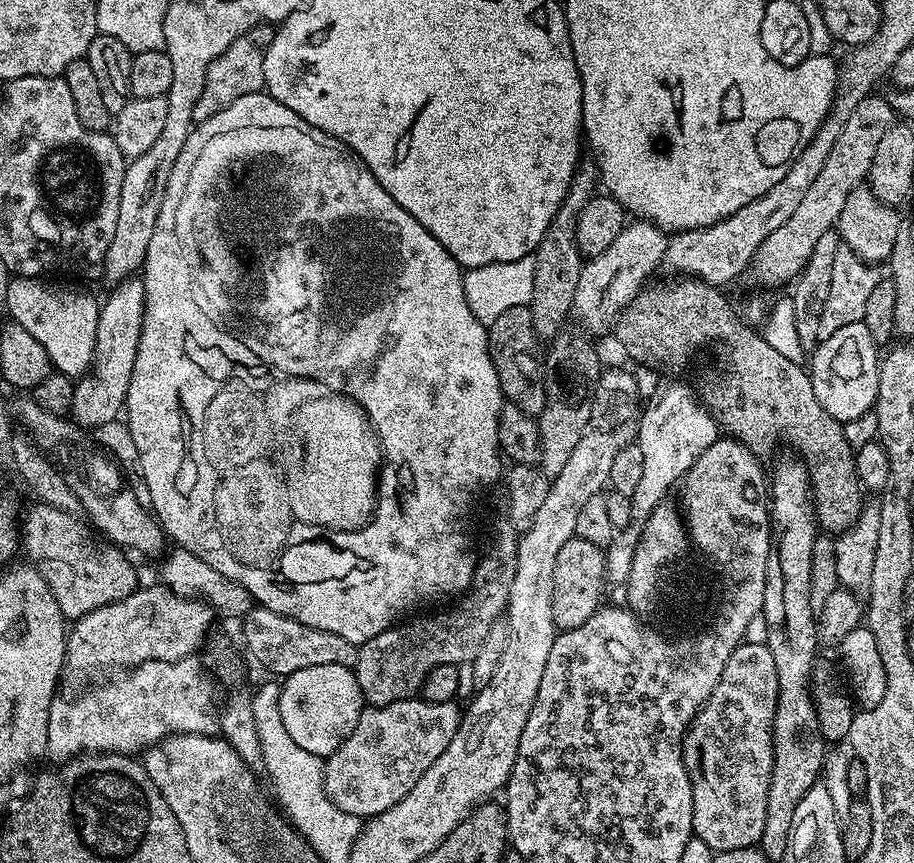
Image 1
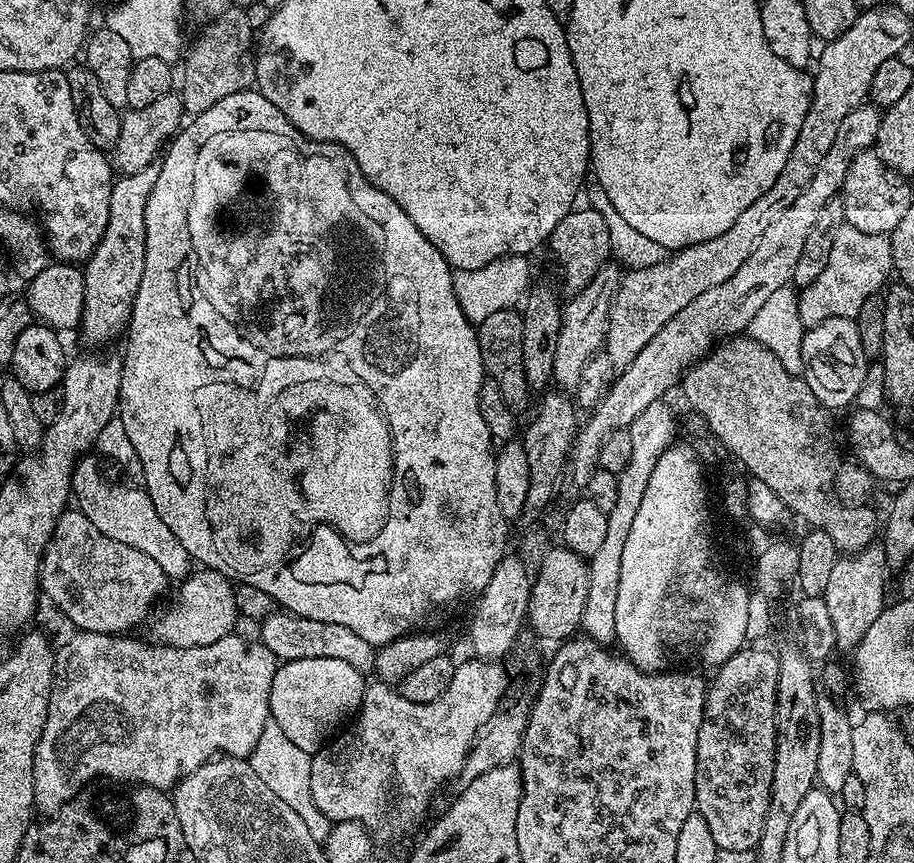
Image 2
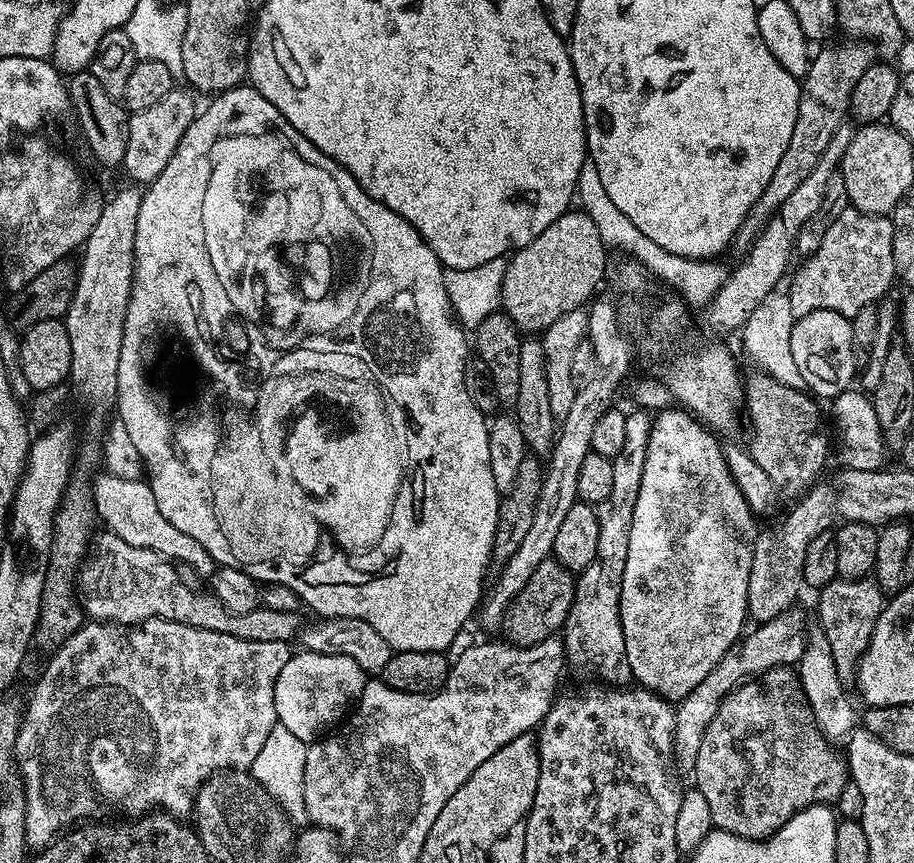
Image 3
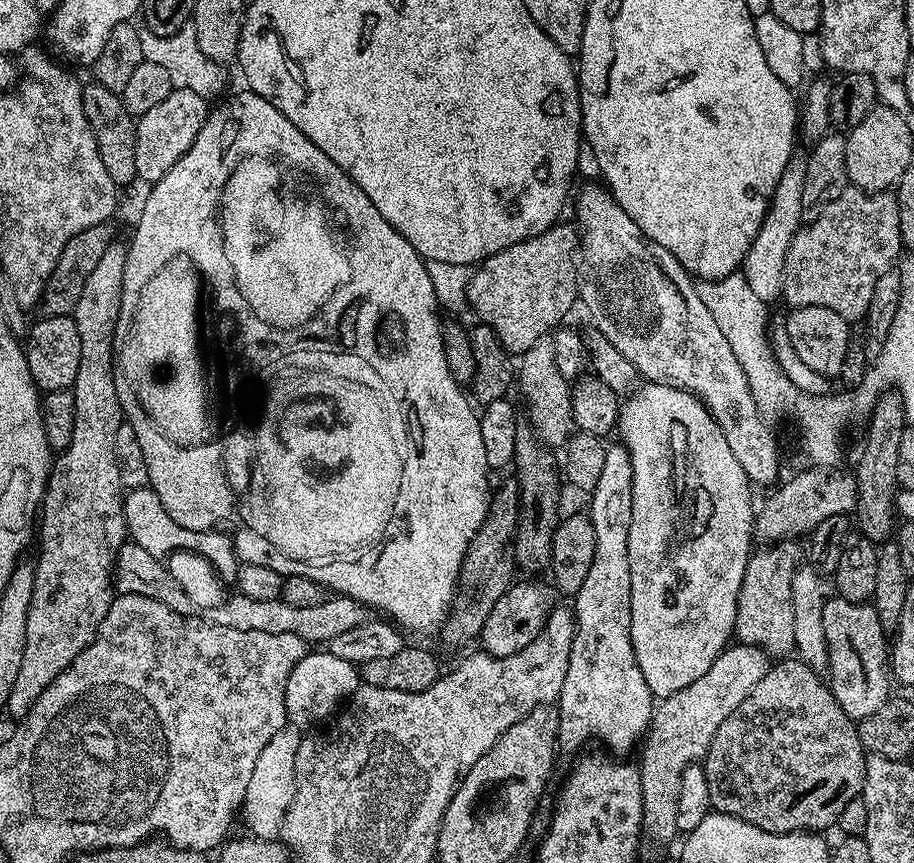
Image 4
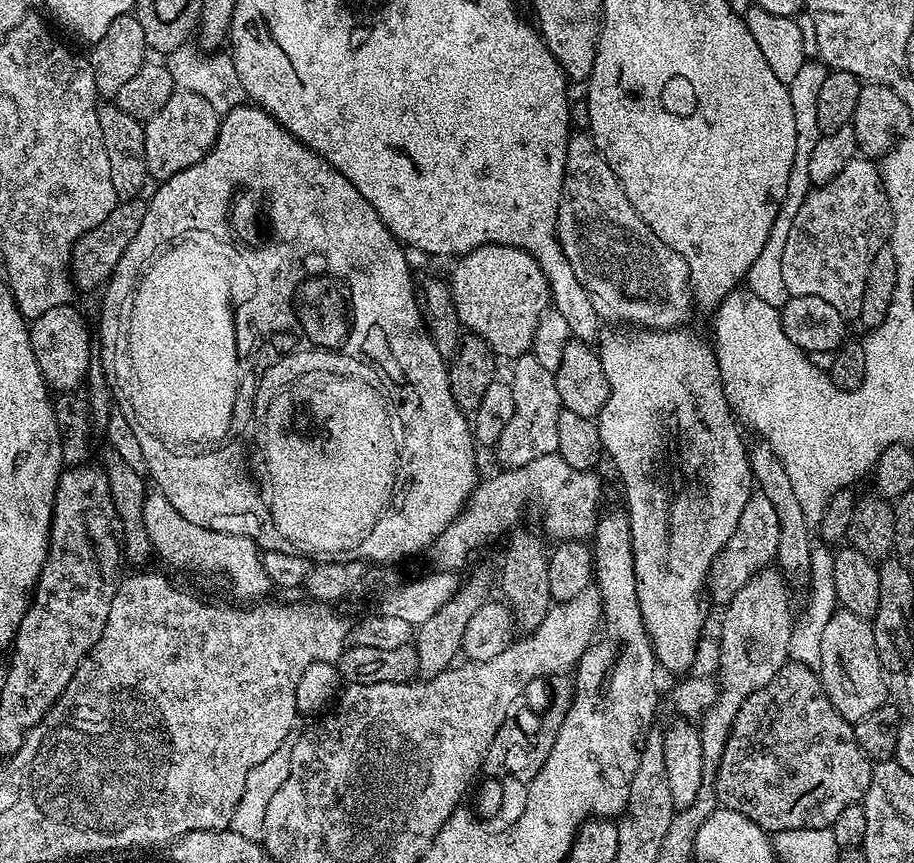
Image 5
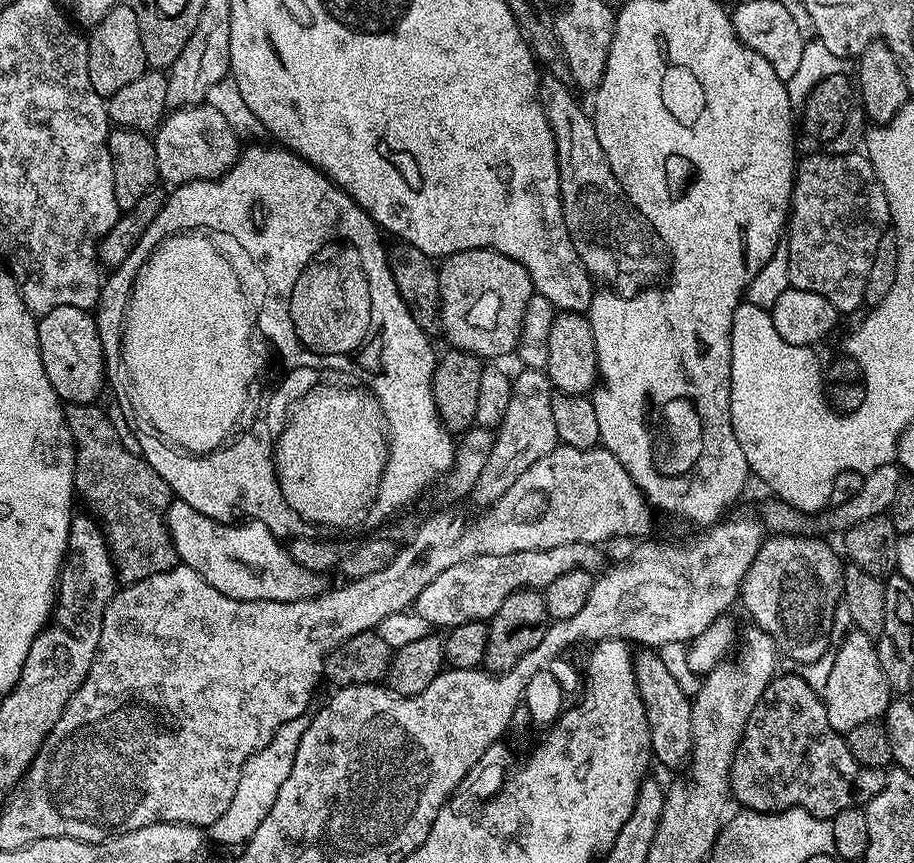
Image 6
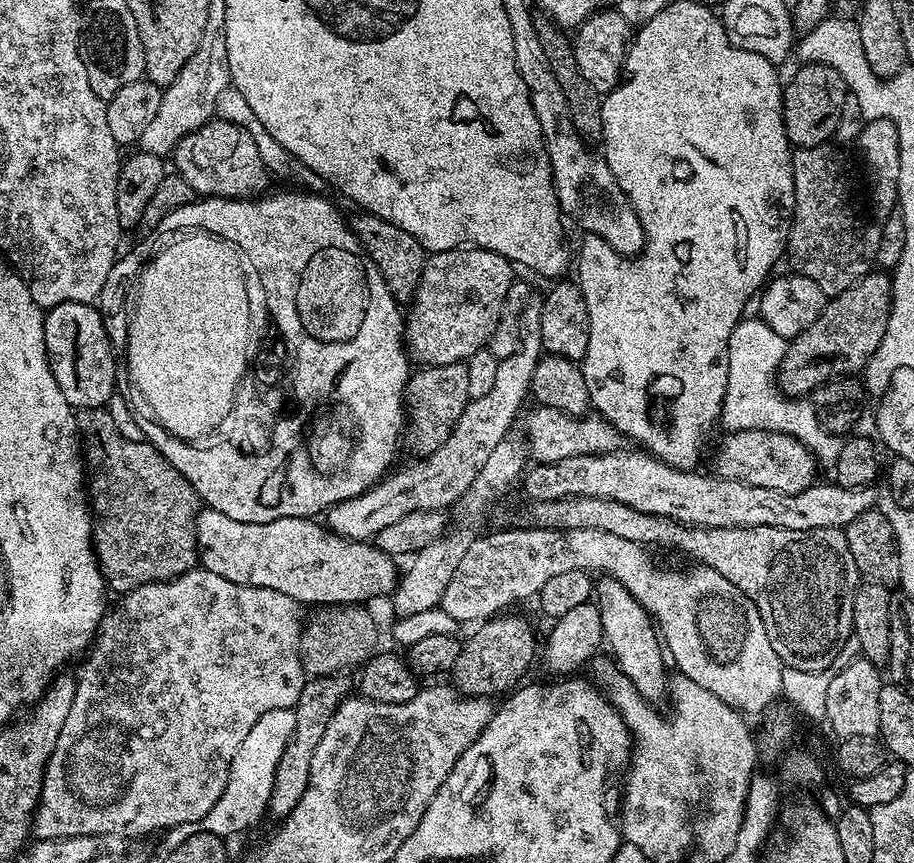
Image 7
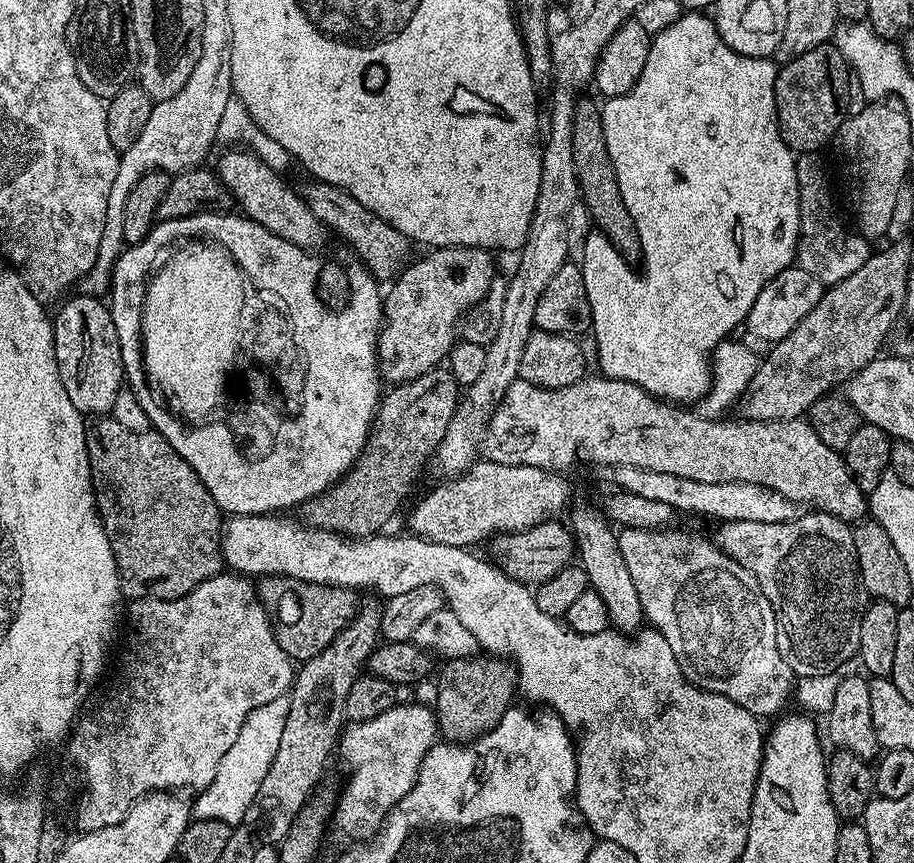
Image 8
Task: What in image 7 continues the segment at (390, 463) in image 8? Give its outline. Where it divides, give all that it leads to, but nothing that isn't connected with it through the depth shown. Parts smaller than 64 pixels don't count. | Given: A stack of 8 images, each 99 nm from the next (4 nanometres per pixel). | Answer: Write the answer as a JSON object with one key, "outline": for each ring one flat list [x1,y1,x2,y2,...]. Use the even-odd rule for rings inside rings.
{"outline":[[467,363,429,364,420,366,411,373,406,389,406,440,412,443,417,457,429,456,436,452,454,430,462,410,468,405,468,380,466,379]]}

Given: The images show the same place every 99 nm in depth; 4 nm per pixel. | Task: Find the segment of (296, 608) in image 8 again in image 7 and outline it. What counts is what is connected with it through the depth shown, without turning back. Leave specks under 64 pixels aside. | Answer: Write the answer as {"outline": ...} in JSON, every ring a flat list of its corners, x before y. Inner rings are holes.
{"outline":[[359,603,324,606,312,621,303,625,300,634,300,661,304,663,304,671,309,677,334,676,347,673,347,668,359,669,371,656,375,656,380,644,380,628,376,620]]}

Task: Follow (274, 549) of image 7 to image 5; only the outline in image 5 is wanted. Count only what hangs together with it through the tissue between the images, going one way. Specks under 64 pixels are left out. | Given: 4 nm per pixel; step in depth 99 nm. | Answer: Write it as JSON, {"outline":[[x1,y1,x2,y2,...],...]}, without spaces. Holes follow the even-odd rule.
{"outline":[[152,490,144,497,140,523,145,534,148,535,148,541,152,544,152,552,160,555,168,564,173,564,176,568,193,568,196,572,224,572,226,579,232,583,232,592,236,596,264,596,268,588,273,587,273,582,263,570,261,564,261,553,256,552,257,541,251,535,239,536,238,534,219,533,218,530,210,530,202,526,196,526,192,522,186,522,170,502,159,490]]}

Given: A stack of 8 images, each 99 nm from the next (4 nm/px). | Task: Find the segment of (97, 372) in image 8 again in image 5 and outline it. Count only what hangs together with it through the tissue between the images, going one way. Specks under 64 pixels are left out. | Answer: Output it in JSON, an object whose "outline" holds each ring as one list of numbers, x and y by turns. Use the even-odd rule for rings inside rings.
{"outline":[[63,304,46,310,46,314,31,321,28,333,30,346,34,346,34,358,38,358,38,370,42,370,49,389,57,393,74,392,87,381,88,367,94,362,94,340,88,337,88,324,76,306]]}

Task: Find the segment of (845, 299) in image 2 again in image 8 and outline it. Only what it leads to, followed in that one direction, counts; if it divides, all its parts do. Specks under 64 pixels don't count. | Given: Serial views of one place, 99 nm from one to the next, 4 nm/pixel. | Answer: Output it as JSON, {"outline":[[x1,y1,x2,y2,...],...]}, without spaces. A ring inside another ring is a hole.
{"outline":[[802,152,796,156,800,237,796,243,795,263,806,270,806,274,814,274,818,282,831,286,850,278,854,270,862,270,874,248,867,237,852,228,851,232,840,221,836,204,832,201,832,188,828,185,828,172,824,169,822,157,815,152]]}

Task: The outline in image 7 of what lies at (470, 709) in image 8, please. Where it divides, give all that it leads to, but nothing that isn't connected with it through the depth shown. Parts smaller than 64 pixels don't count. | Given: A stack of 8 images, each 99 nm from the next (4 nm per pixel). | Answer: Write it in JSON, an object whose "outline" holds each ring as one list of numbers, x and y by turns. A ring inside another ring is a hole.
{"outline":[[497,614,483,621,477,627,480,629,468,641,463,641,458,662,454,662,450,673,451,683,460,695,500,698,513,691,527,677,524,675,528,672,528,663,538,656,536,632,530,621,508,615]]}

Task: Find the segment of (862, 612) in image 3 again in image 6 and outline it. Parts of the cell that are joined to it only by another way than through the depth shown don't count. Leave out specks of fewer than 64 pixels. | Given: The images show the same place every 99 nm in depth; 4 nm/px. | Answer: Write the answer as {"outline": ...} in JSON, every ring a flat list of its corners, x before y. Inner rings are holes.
{"outline":[[855,630,840,644,840,649,832,656,830,676,822,691,826,715,834,730,847,734,862,723,879,721,890,703,890,689,886,674,878,662,876,640,864,632]]}

